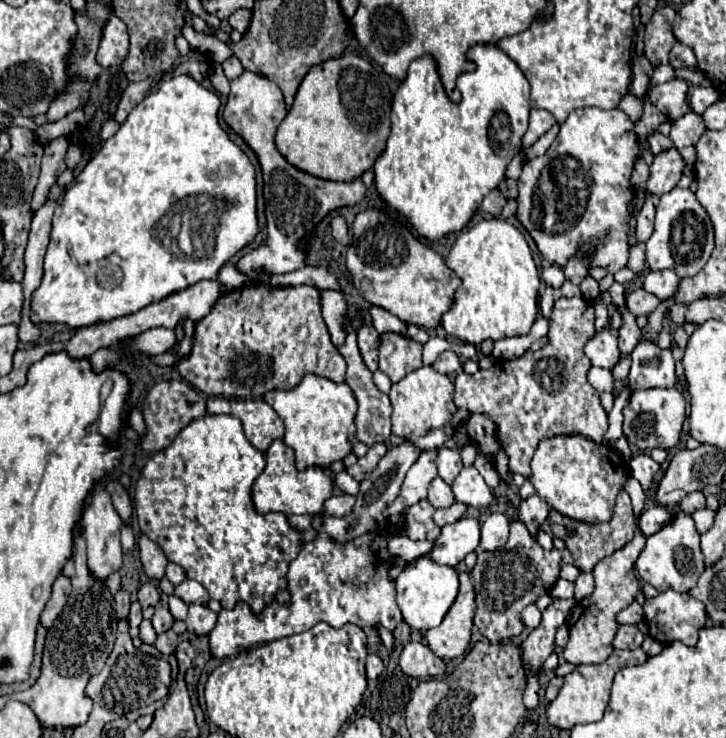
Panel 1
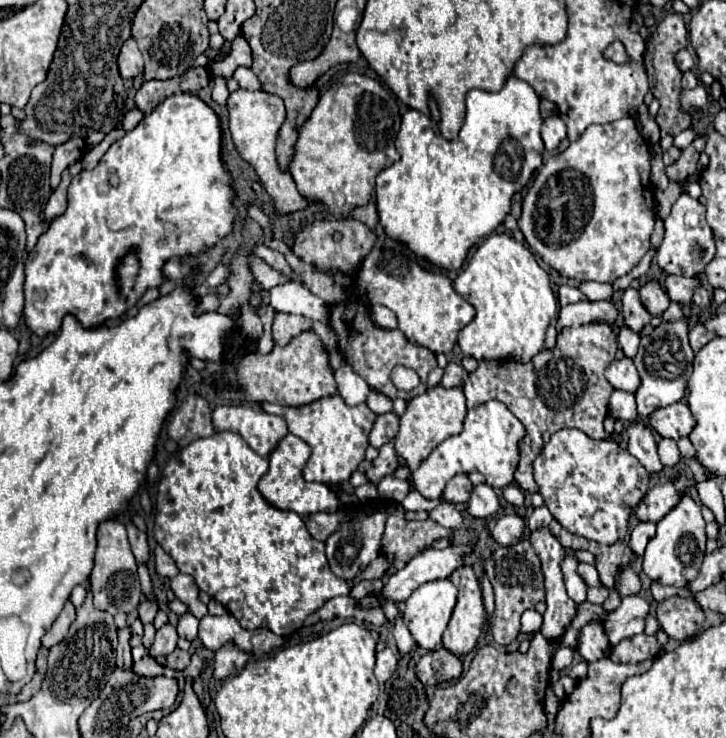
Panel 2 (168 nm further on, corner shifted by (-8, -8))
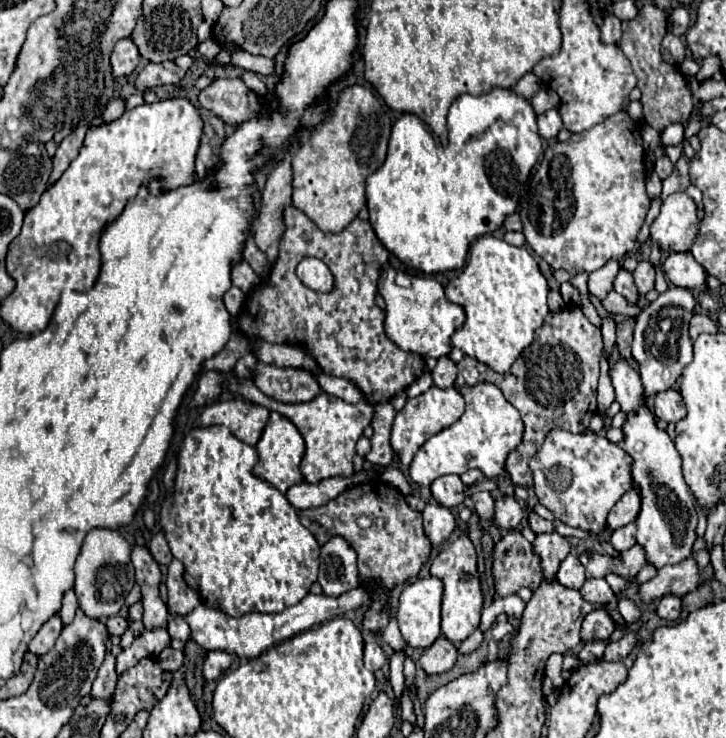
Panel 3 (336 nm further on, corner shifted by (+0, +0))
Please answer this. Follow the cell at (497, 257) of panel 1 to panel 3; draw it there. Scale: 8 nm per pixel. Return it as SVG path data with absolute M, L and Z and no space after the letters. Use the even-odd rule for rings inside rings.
M491 234L471 244L465 268L447 284L445 294L451 302L461 304L467 314L461 330L451 336L451 344L501 374L505 374L517 356L533 342L535 330L541 328L549 312L549 286L533 254L523 246L511 246Z

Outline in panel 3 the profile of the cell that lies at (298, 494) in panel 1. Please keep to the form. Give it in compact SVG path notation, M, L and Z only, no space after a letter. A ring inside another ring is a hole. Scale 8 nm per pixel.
M277 412L271 414L271 418L269 418L269 422L267 422L267 426L263 430L263 436L257 442L255 450L259 454L259 460L253 466L253 474L257 478L269 482L281 494L285 494L291 486L303 482L303 474L301 474L301 468L299 468L299 462L301 462L301 458L305 454L305 442L303 442L303 436L299 434L299 430L285 416L277 414Z

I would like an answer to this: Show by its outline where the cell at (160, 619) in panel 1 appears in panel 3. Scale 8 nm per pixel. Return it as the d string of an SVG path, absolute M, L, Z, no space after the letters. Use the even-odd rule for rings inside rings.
M165 628L145 630L133 640L133 644L127 650L123 650L117 656L117 674L121 674L125 668L135 666L141 658L157 658L161 650L169 646L169 640L171 638Z

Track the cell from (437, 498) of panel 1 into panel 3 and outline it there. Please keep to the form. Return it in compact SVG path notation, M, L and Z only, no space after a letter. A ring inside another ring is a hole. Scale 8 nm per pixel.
M429 502L423 510L423 528L431 544L441 544L451 536L455 528L455 516L439 502Z

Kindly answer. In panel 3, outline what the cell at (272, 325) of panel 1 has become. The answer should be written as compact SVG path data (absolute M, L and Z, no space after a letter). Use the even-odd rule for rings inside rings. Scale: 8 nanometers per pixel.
M257 362L251 380L265 396L279 402L307 402L321 392L317 378L303 368L279 368Z

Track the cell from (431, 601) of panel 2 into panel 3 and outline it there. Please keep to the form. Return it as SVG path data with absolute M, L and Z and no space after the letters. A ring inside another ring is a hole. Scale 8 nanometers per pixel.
M435 576L419 578L403 588L399 596L399 608L397 608L397 620L399 630L403 634L403 640L413 648L427 648L441 636L441 596L443 596L443 582Z

